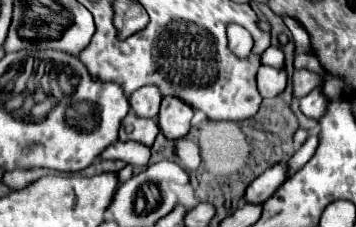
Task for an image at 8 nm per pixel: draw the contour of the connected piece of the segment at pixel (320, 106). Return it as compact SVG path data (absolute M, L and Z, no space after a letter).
M314 89L300 99L300 111L310 119L318 121L322 115L326 115L326 109L328 109L328 97L324 95L322 89Z

